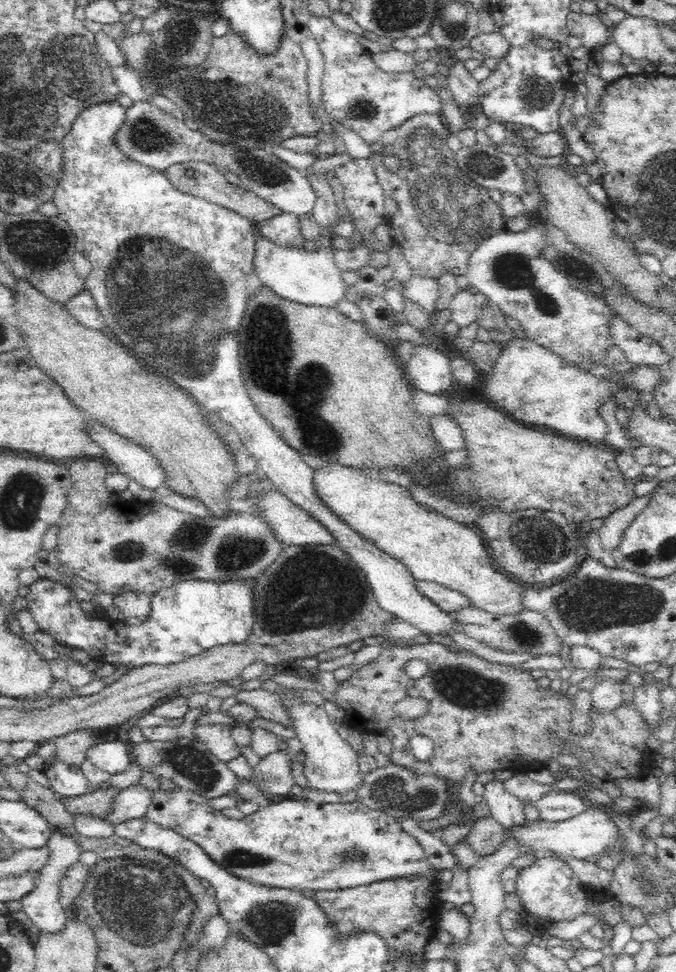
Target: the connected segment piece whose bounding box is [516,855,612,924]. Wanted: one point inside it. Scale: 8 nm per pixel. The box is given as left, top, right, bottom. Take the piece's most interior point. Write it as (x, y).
(549, 889)

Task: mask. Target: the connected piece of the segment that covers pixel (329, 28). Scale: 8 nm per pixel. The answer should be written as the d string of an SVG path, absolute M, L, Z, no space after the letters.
M312 15L309 29L323 55L321 104L337 126L350 129L369 145L381 141L386 130L395 129L417 114L442 115L442 103L436 90L412 72L387 73L374 62L373 54L358 41L359 36L338 27L330 17Z

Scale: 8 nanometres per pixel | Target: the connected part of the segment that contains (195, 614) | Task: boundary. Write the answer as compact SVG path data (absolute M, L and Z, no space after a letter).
M45 577L34 581L29 587L30 592L25 596L27 599L27 608L30 609L32 615L34 615L34 619L36 619L36 624L38 625L39 630L42 632L46 632L54 638L56 643L60 643L65 645L66 647L71 646L75 649L80 649L86 651L90 658L94 661L100 663L103 667L107 664L112 664L112 666L125 666L127 672L132 670L133 668L138 668L139 666L144 666L145 664L159 664L159 665L171 665L178 664L187 658L196 656L209 648L212 648L216 645L221 644L240 644L242 641L245 641L251 633L252 625L254 624L255 612L254 612L254 593L253 593L253 580L254 578L242 578L242 580L226 580L226 582L212 582L208 580L184 580L182 582L173 584L170 588L164 588L155 592L151 595L150 601L152 601L152 610L150 610L150 614L148 614L147 619L141 623L140 625L125 625L122 623L122 627L120 629L115 629L116 622L108 622L108 620L92 620L88 617L88 615L81 609L80 601L78 601L76 594L72 588L66 587L61 583L61 580L51 580Z

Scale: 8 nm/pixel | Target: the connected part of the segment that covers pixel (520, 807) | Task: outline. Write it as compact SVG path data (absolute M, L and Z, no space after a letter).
M490 780L485 785L482 798L487 801L491 809L491 816L503 827L529 825L523 813L525 803L520 798L507 792L502 781Z

